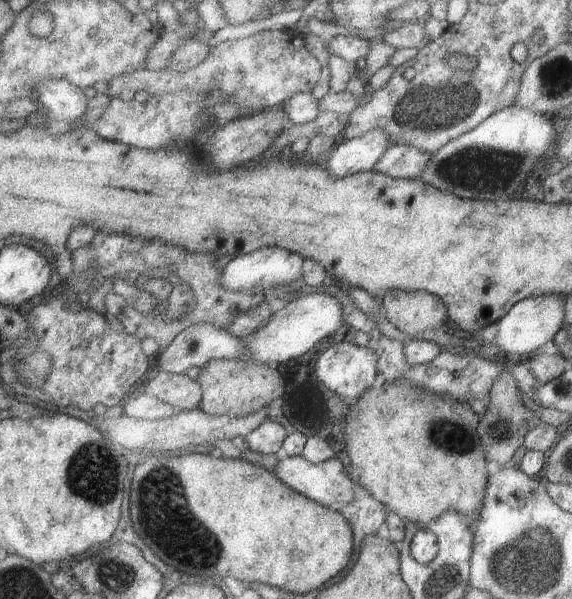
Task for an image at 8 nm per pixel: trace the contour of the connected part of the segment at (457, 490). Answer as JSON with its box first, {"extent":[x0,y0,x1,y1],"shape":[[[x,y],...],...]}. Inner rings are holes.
{"extent":[346,378,488,524],"shape":[[[402,378],[371,387],[352,404],[346,418],[346,447],[354,477],[373,497],[387,506],[388,512],[399,513],[405,520],[425,522],[425,518],[431,520],[447,511],[457,511],[463,520],[473,524],[480,515],[488,479],[484,448],[477,436],[478,417],[467,403],[447,394],[437,394],[411,379]]]}

